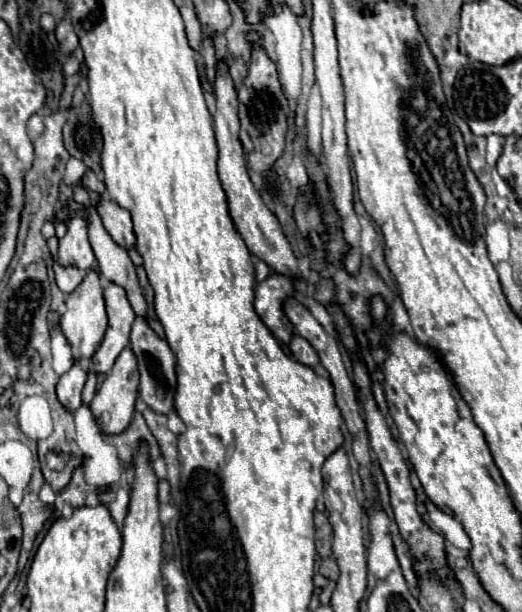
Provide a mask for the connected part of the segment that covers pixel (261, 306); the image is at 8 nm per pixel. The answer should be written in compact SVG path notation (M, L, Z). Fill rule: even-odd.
M270 275L266 281L258 283L256 287L256 301L254 301L256 313L270 329L270 333L284 345L290 343L294 327L292 323L288 323L288 317L282 313L280 303L292 293L294 293L294 283L290 279L284 281L282 275Z

